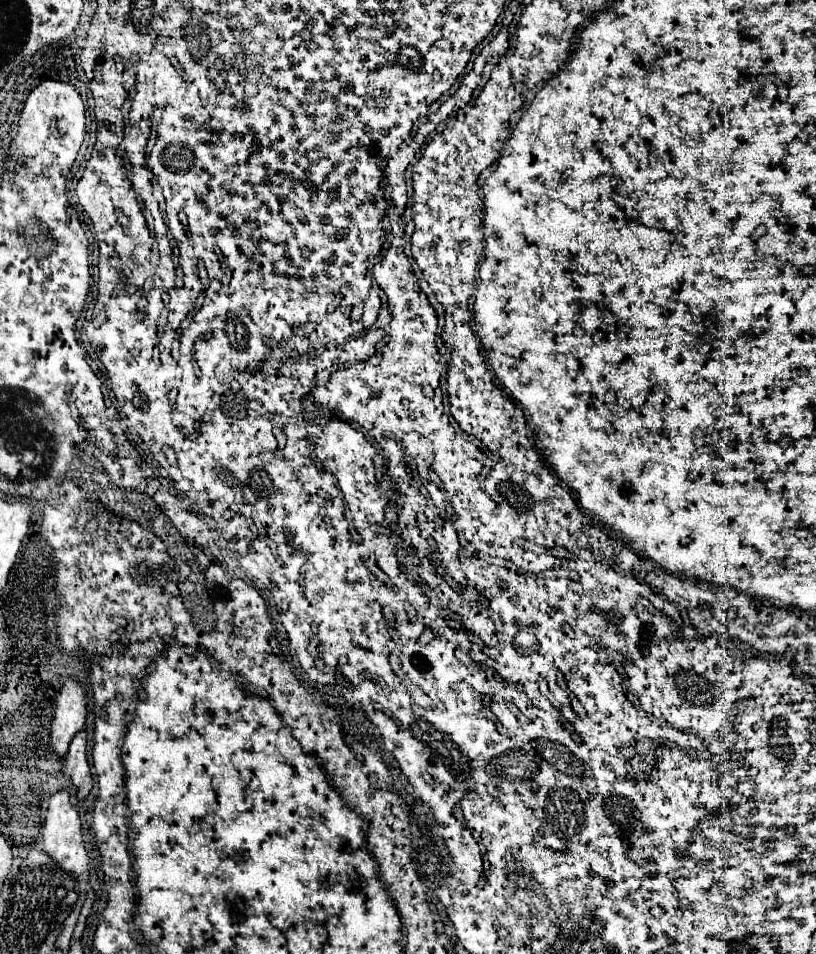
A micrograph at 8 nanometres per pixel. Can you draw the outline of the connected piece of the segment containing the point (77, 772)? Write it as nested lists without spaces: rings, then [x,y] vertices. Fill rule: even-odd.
[[[80,731],[72,739],[70,751],[64,757],[62,773],[76,787],[76,797],[78,799],[84,799],[90,793],[90,789],[92,789],[92,777],[90,777],[90,765],[88,765],[88,759],[86,759],[86,733],[84,731]]]

